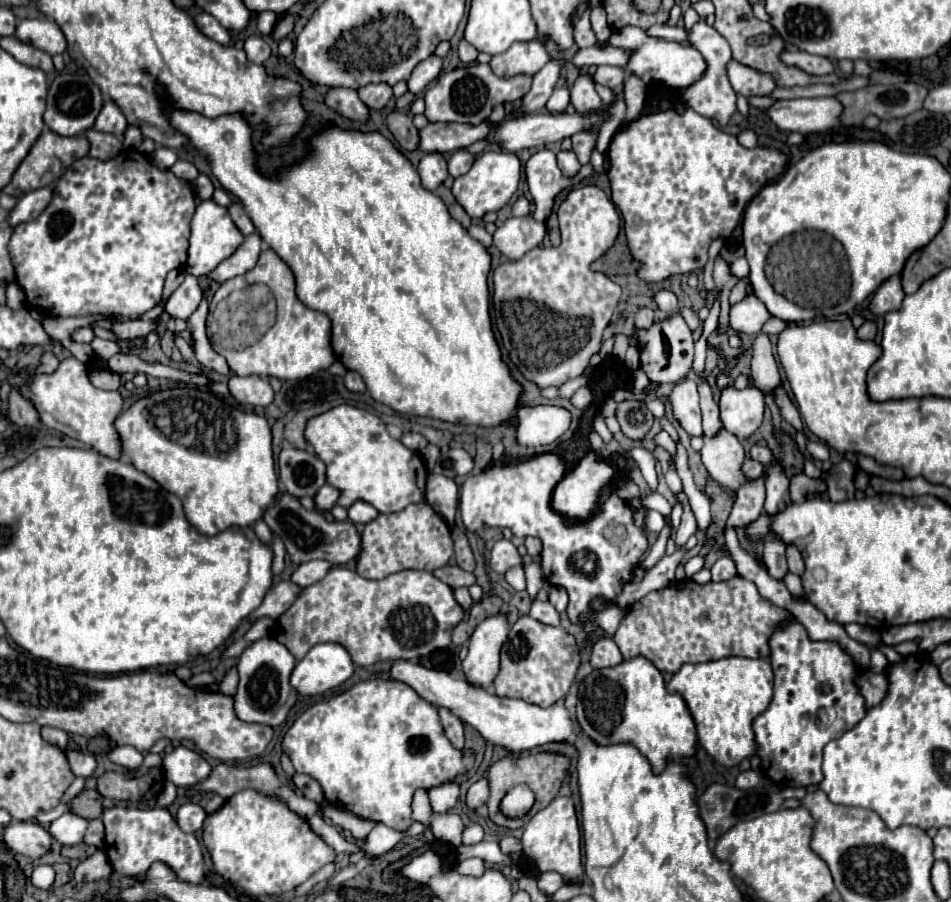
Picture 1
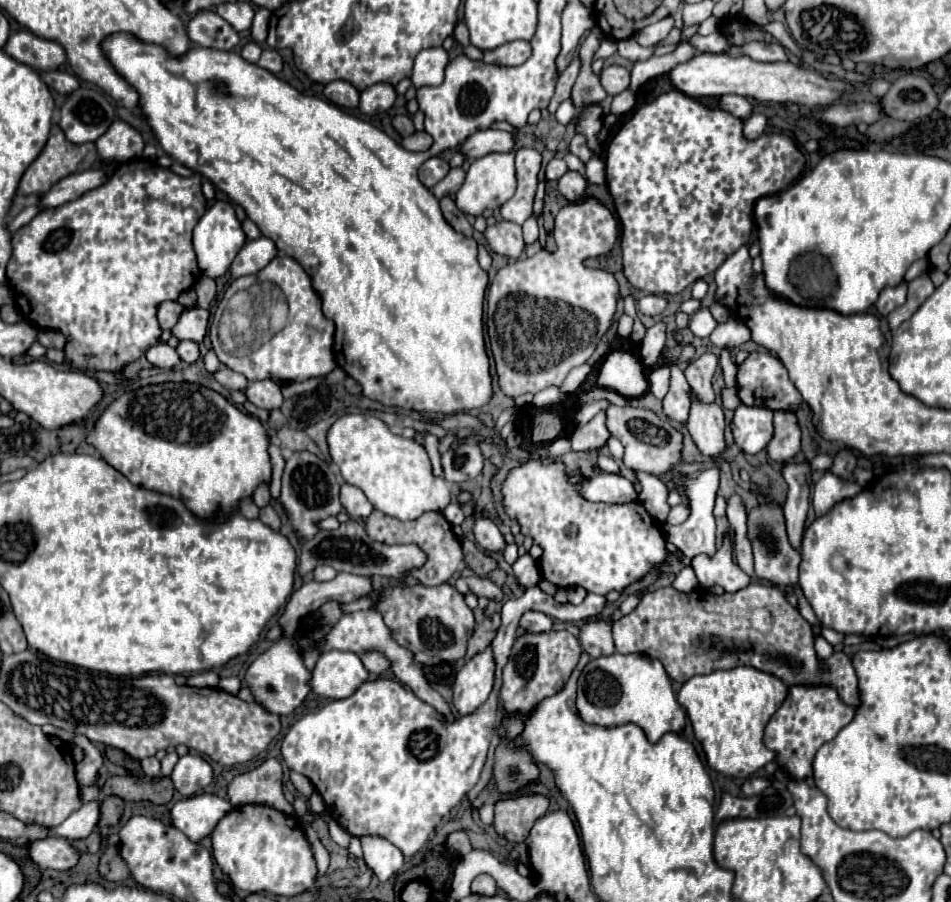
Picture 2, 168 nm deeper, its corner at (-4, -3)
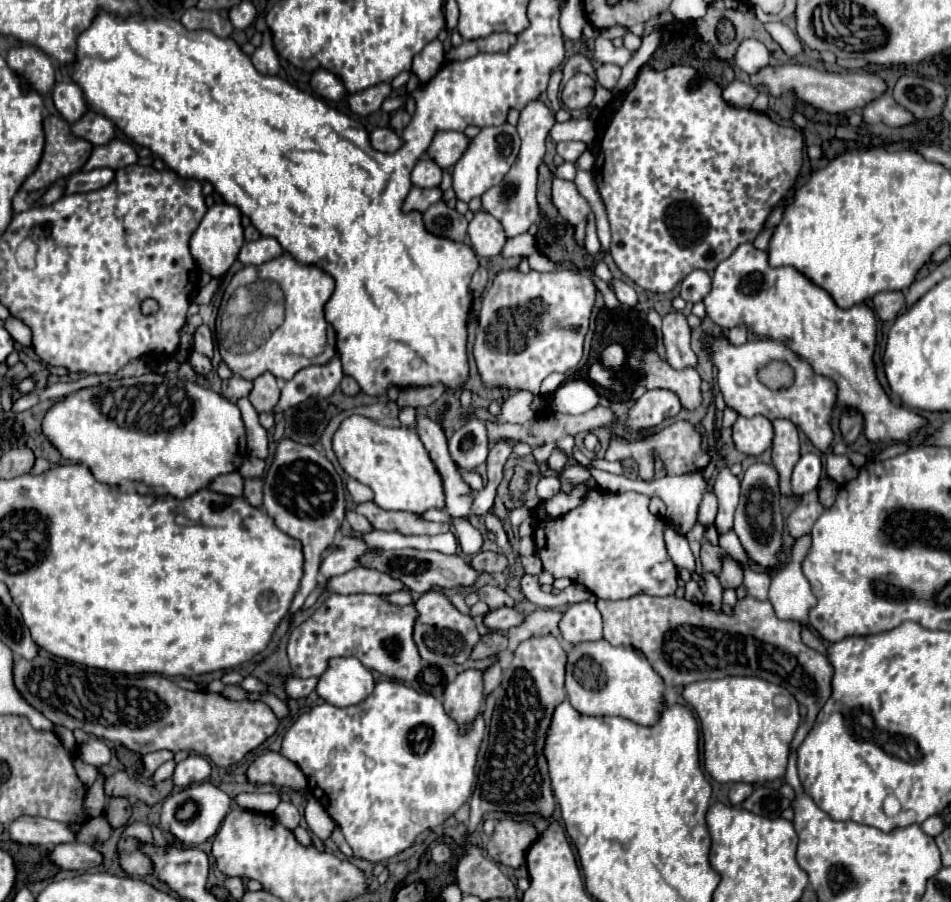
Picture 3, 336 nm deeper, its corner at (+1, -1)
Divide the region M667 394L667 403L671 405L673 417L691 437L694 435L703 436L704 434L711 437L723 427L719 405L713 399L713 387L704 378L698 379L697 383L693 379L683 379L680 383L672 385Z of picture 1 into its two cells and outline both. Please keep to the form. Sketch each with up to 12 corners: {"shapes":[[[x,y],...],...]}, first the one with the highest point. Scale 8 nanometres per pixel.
{"shapes":[[[698,379],[702,428],[711,437],[723,427],[713,387]],[[672,385],[673,417],[691,437],[704,435],[697,385]]]}

